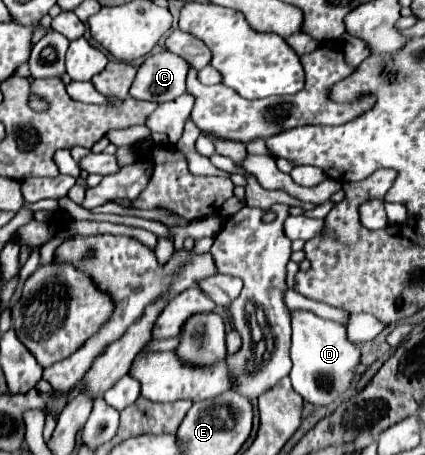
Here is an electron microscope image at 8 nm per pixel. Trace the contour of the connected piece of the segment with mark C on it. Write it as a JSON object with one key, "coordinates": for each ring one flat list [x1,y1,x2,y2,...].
{"coordinates":[[168,50,152,54,140,64,130,88,130,96,158,104,174,100,186,92,188,70,188,62]]}

